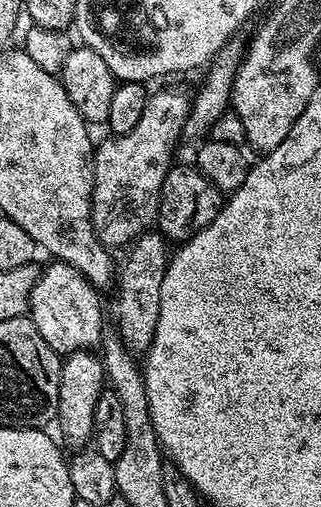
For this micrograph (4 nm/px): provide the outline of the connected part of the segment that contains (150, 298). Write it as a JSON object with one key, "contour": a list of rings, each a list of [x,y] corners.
{"contour":[[[158,230],[142,232],[130,245],[126,253],[127,261],[121,264],[117,276],[119,297],[115,300],[115,318],[119,322],[117,331],[123,339],[123,345],[132,354],[146,353],[153,342],[153,334],[157,332],[157,318],[161,318],[161,282],[167,272],[169,263],[168,241]]]}

